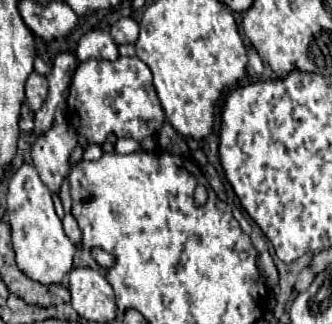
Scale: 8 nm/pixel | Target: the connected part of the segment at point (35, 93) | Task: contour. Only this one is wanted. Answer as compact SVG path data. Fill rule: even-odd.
M33 73L29 79L27 79L27 85L25 85L25 95L27 95L27 103L29 103L29 109L31 111L39 111L41 105L45 103L47 99L47 79Z

